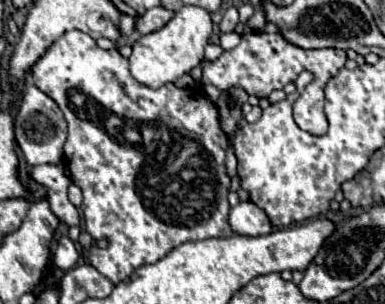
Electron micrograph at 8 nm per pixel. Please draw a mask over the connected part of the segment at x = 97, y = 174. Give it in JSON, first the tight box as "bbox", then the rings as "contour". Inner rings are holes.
{"bbox":[31,30,233,284],"contour":[[[79,30],[63,34],[37,60],[37,64],[31,68],[31,80],[41,92],[51,96],[65,114],[69,126],[69,136],[65,142],[65,164],[71,172],[73,184],[77,184],[83,192],[81,210],[85,220],[85,232],[89,232],[95,240],[105,238],[109,242],[107,248],[93,246],[89,250],[89,258],[91,264],[113,284],[119,284],[121,280],[131,276],[139,266],[155,264],[173,248],[185,242],[205,238],[227,238],[233,234],[227,222],[227,194],[231,184],[231,178],[225,174],[227,136],[221,134],[221,128],[217,126],[217,106],[205,94],[195,90],[183,90],[175,84],[165,84],[157,90],[145,84],[137,84],[139,90],[135,90],[135,96],[127,94],[125,84],[137,82],[129,72],[129,60],[123,58],[117,48],[101,50],[91,36],[81,34]],[[107,110],[123,120],[151,124],[151,130],[155,126],[155,140],[143,140],[141,144],[121,146],[121,142],[105,130]],[[153,152],[155,164],[145,164],[145,160],[149,160]],[[185,170],[203,170],[203,176],[181,176],[181,172]]]}

